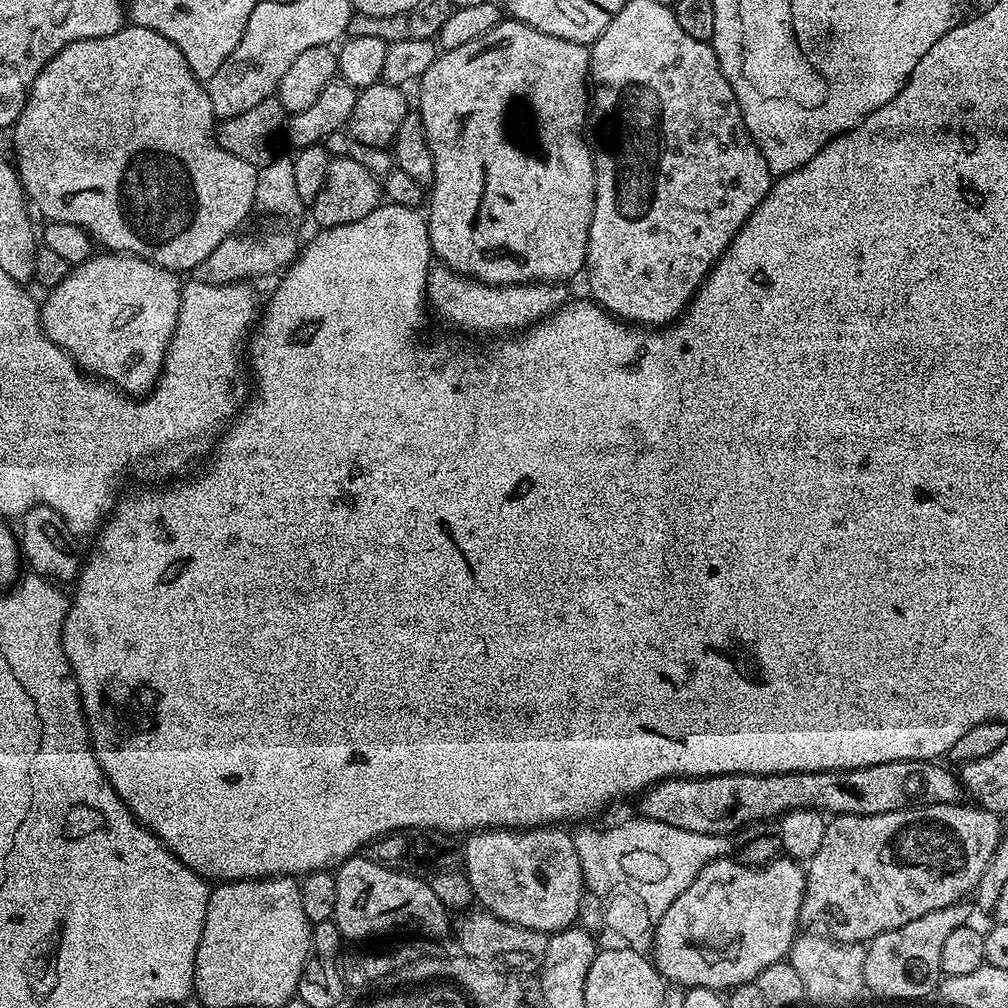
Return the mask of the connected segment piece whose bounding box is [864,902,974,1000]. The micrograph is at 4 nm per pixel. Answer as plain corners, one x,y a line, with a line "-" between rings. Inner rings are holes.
957,902
942,910
930,910
930,914
922,914
898,930
886,930
867,941
865,989
888,1000
920,1000
931,992
933,995
942,979
942,946
952,931
973,919
972,912
971,903

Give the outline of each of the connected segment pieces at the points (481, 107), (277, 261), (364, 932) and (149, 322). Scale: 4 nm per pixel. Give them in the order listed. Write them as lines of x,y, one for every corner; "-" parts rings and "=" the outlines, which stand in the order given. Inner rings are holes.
515,18
501,19
486,34
482,34
478,38
474,38
470,42
466,42
457,48
449,48
441,51
436,57
436,61
430,66
430,70
426,70
426,74
422,74
418,81
420,87
420,105
418,111
422,122
424,123
424,136
428,139
430,146
430,154
434,162
434,170
432,171
432,179
430,181
430,197
427,199
428,212
426,211
426,219
428,222
428,241
432,247
431,255
440,260
439,263
445,268
450,268
454,272
459,272
462,276
467,276
473,280
480,280
484,284
530,284
533,282
565,282
571,276
581,275
584,268
584,259
586,258
586,250
588,249
588,234
590,232
590,222
594,214
594,198
596,197
596,161
594,159
593,149
588,149
584,145
584,136
580,133
580,123
584,120
584,115
590,112
590,52
585,45
575,44
569,40
563,40
557,36
550,34
542,34
537,28
531,28
529,24
524,24
=
268,226
257,235
242,233
233,233
220,242
206,259
192,268
191,279
207,284
240,282
250,279
248,278
250,276
264,276
274,270
278,270
277,272
283,271
295,260
299,253
300,244
296,242
295,236
278,226
=
367,855
351,856
335,869
336,893
338,902
334,902
335,920
341,937
348,940
364,940
367,936
388,936
391,932
417,932
420,936
440,936
449,931
449,909
438,902
438,894
434,894
431,883
427,879
419,880
412,872
400,872
397,868
387,868
376,860
368,859
=
93,255
84,263
75,265
69,271
68,277
45,295
48,297
44,304
42,300
40,324
44,327
45,334
52,339
52,343
65,348
72,359
85,369
140,394
160,377
164,355
168,353
168,343
172,341
176,329
182,284
181,281
176,281
179,279
167,268
144,260
141,256
103,255

